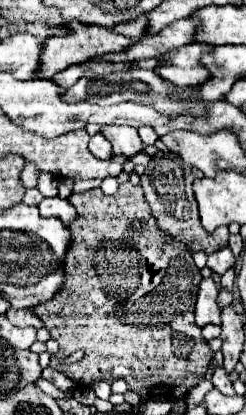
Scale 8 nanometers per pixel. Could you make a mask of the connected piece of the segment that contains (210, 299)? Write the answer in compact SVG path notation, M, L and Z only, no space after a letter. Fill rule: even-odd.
M202 279L196 309L194 309L198 327L204 327L208 323L220 325L220 307L216 303L216 295L218 295L218 289L216 289L214 281L212 279Z

